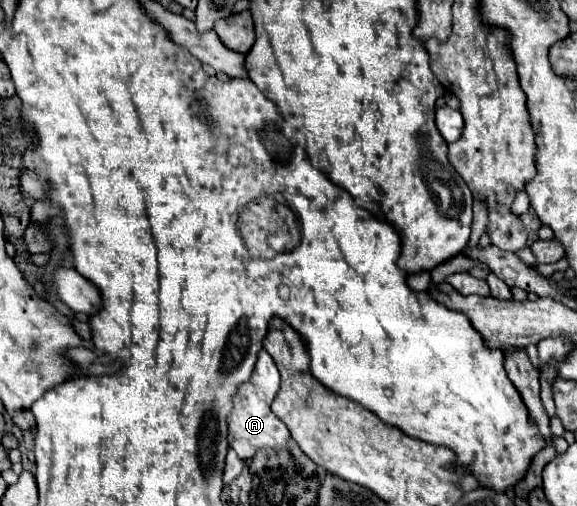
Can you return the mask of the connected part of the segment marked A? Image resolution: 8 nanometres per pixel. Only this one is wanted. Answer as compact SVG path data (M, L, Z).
M261 349L255 371L253 371L251 379L245 385L241 385L239 397L235 397L235 401L233 401L235 407L233 407L231 415L227 417L229 437L231 437L229 445L237 451L237 455L241 459L253 459L257 449L261 449L261 447L271 447L271 449L279 451L289 445L291 433L285 429L283 421L271 411L271 403L273 403L277 391L279 391L279 369L277 369L275 361L271 359L271 355L265 349Z

